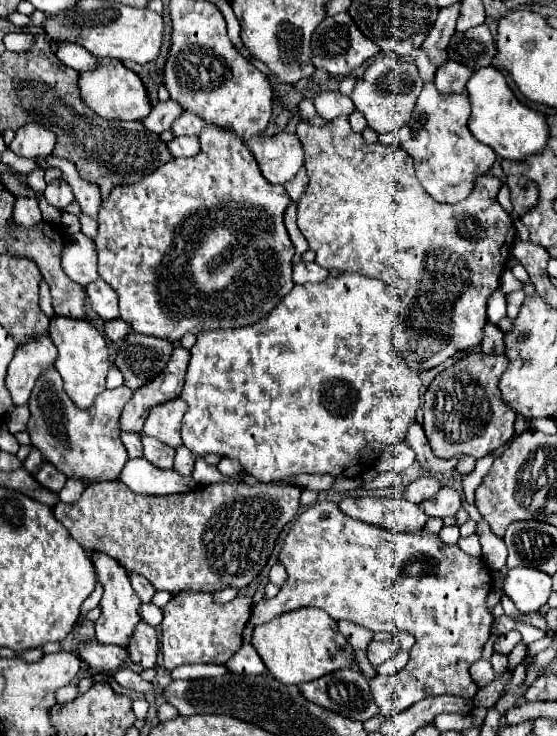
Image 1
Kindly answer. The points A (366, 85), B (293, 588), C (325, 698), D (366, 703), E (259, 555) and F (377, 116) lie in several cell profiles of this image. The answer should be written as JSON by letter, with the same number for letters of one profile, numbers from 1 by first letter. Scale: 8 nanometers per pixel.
{"A":1,"B":2,"C":3,"D":3,"E":4,"F":1}

